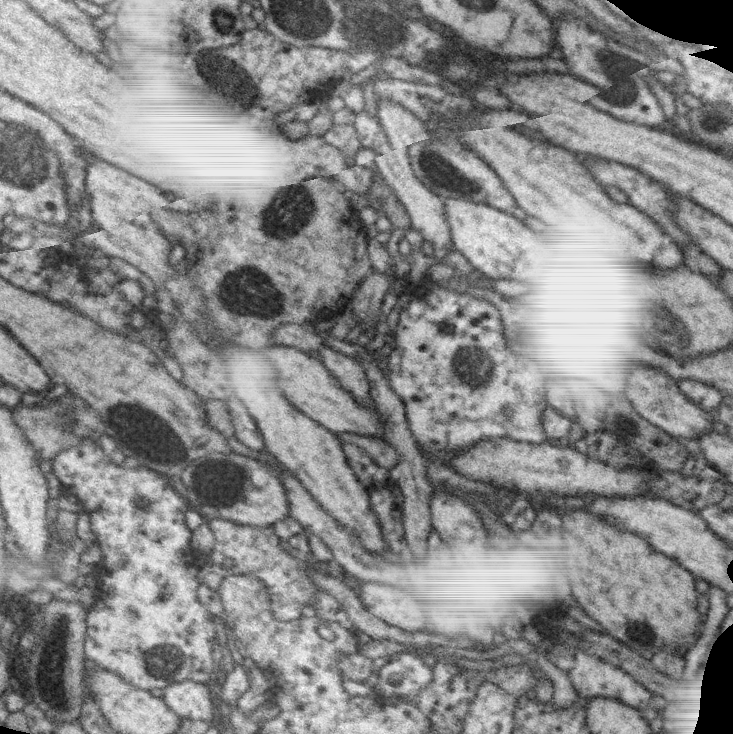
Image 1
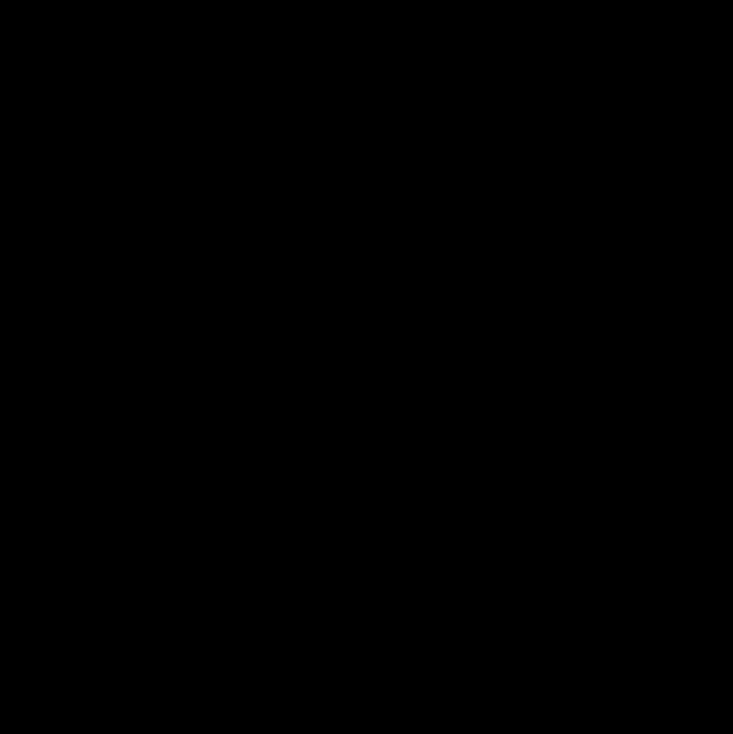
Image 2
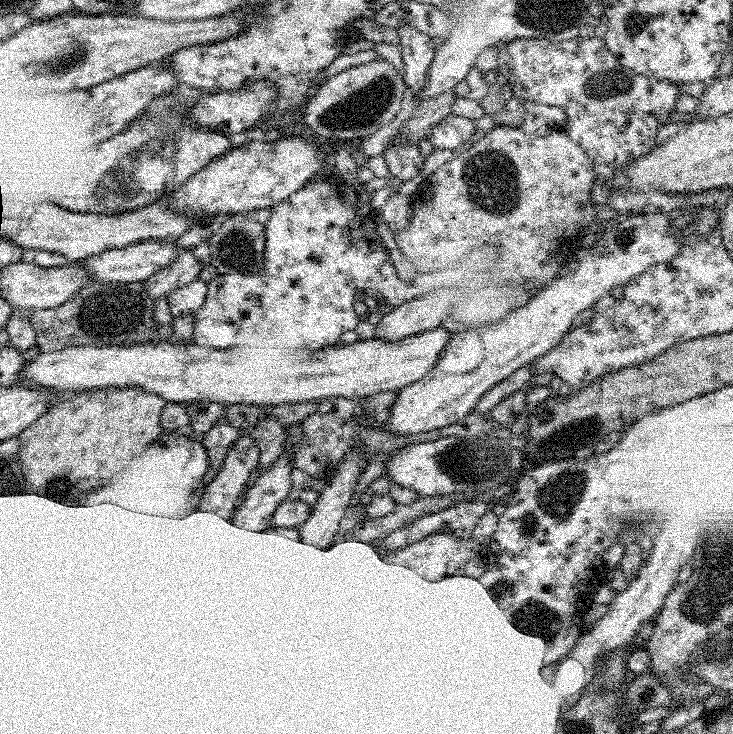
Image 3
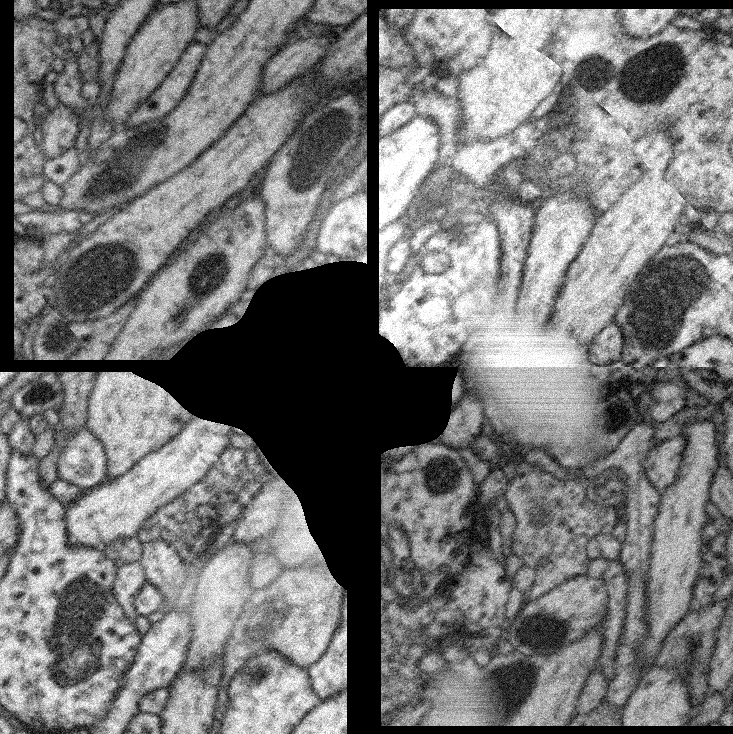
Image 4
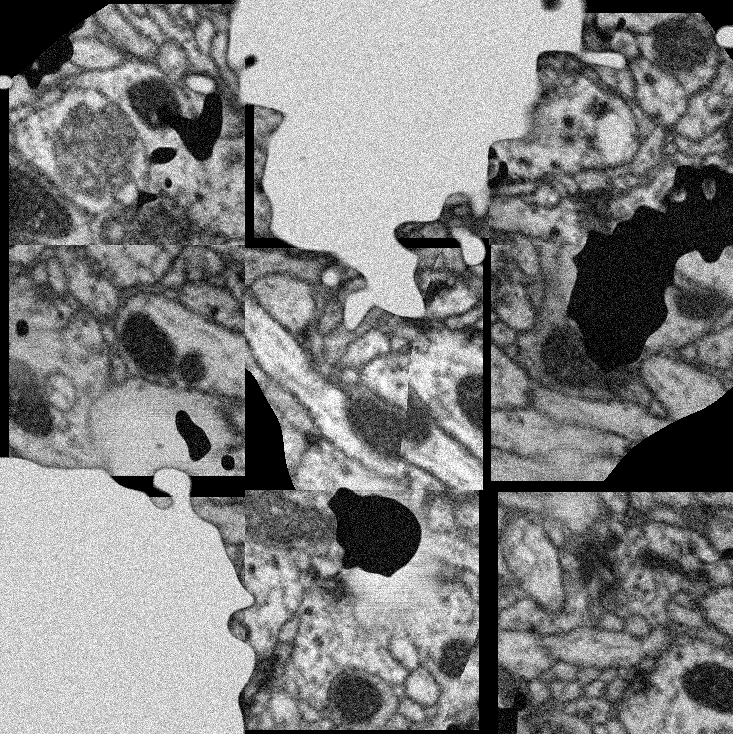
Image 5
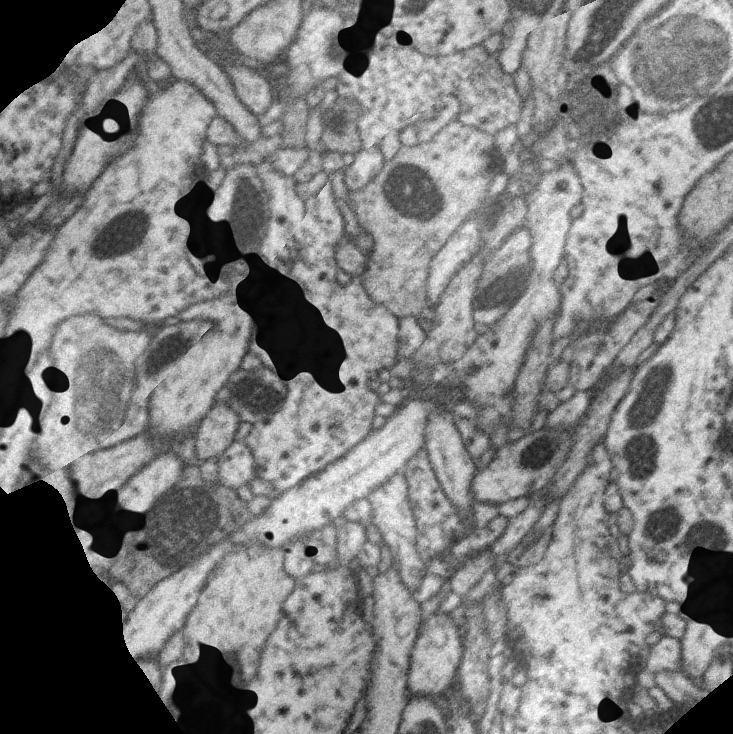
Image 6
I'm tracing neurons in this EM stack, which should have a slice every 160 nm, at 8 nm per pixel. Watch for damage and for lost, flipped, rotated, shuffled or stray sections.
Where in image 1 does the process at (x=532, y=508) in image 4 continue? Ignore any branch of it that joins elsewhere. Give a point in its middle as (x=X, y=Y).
(x=256, y=551)

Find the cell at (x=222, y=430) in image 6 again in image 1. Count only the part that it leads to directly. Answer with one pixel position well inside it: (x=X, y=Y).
(x=590, y=404)

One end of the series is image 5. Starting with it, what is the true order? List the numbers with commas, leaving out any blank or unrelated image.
5, 6, 3, 1, 4

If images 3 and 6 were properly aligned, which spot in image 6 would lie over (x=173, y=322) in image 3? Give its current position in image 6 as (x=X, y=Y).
(x=235, y=495)

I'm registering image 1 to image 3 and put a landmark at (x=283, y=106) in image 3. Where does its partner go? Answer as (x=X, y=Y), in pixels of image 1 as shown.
(x=512, y=185)

